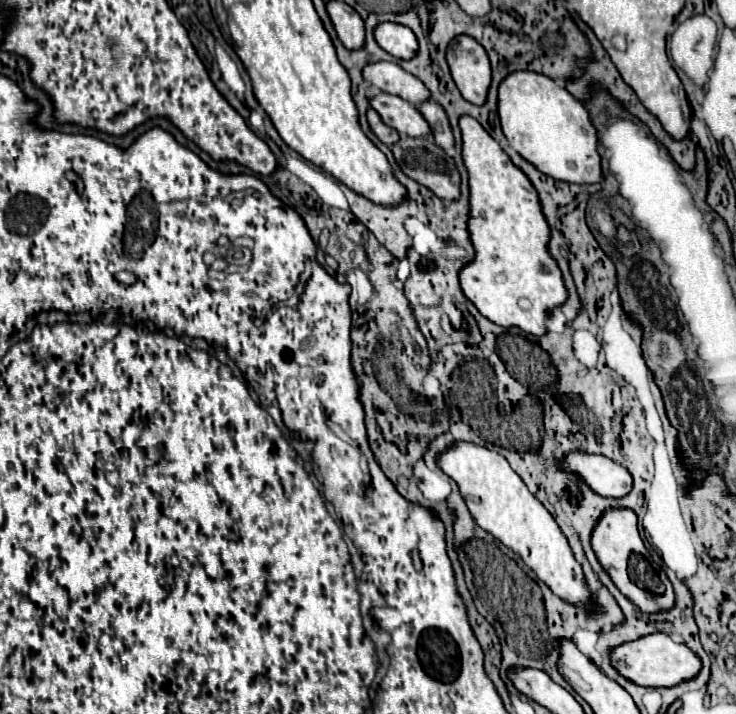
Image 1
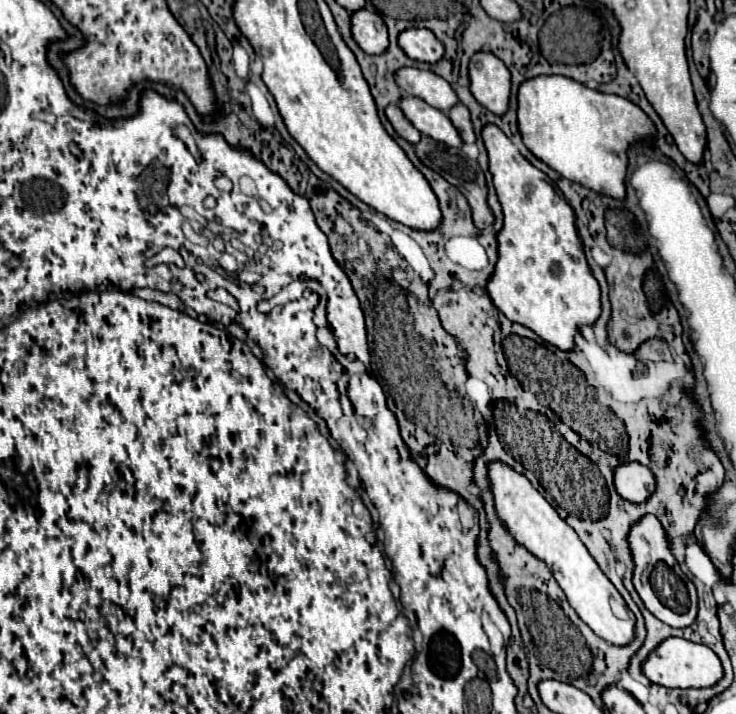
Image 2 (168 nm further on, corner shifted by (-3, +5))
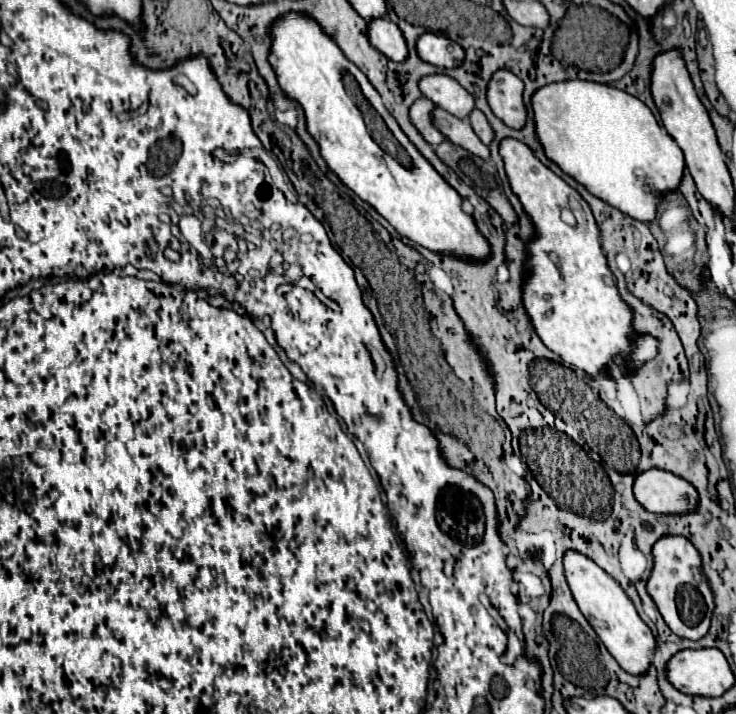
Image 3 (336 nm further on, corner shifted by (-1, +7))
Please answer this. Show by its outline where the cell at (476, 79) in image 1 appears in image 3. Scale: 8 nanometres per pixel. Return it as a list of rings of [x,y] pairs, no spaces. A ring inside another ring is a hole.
[[[497,70],[487,84],[487,102],[493,114],[509,128],[521,128],[525,124],[523,106],[523,82],[509,70]]]

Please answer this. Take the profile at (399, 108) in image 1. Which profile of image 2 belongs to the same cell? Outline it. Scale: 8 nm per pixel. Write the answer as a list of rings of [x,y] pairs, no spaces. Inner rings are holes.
[[[403,98],[401,108],[405,116],[411,120],[411,124],[421,130],[425,136],[435,138],[437,142],[443,142],[447,146],[463,146],[463,140],[459,138],[459,132],[451,124],[445,112],[429,106],[421,98]]]

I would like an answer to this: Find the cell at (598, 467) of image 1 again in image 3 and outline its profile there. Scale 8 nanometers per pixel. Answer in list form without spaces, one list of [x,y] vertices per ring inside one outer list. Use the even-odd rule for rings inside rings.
[[[661,468],[637,474],[633,494],[635,500],[653,514],[681,514],[691,512],[697,506],[695,488],[683,478]]]

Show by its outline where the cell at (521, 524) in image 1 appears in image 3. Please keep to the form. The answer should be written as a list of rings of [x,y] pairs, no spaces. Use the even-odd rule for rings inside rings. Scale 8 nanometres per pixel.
[[[569,548],[563,554],[563,568],[565,578],[571,588],[571,594],[581,610],[581,614],[587,618],[591,628],[597,632],[609,654],[621,664],[623,670],[631,674],[641,674],[647,670],[649,662],[653,660],[655,650],[655,638],[647,624],[639,618],[633,602],[627,598],[623,588],[593,560],[589,560],[585,554]]]

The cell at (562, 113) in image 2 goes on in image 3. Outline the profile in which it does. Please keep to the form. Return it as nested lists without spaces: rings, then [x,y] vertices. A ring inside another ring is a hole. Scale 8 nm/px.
[[[565,80],[535,90],[531,104],[535,134],[545,156],[593,196],[631,218],[641,222],[655,218],[655,204],[647,196],[649,182],[663,192],[679,186],[685,168],[683,152],[639,98],[607,84]]]

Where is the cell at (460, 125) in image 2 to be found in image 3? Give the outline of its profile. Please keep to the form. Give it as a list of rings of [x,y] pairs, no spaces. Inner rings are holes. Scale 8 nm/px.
[[[471,110],[471,114],[469,114],[469,124],[471,124],[471,128],[475,130],[475,134],[479,136],[479,140],[483,142],[483,144],[489,144],[491,142],[491,138],[493,138],[493,130],[491,130],[491,126],[489,126],[489,122],[487,122],[487,118],[483,116],[483,112],[481,110]]]

